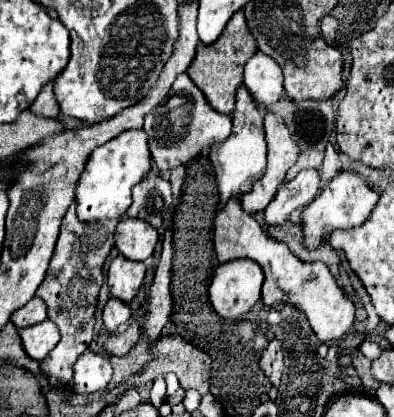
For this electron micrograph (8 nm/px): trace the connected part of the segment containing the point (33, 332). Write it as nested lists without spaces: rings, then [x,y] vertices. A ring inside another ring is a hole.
[[[45,319],[33,327],[23,327],[19,329],[19,335],[25,353],[35,361],[43,361],[47,353],[59,343],[59,329],[51,319]]]

